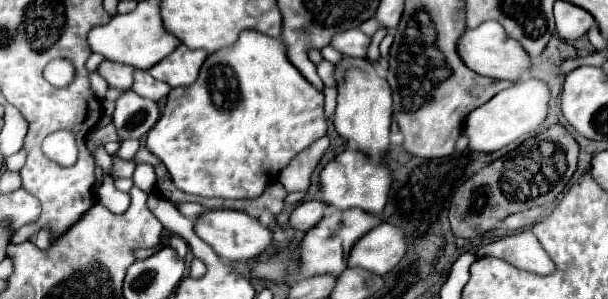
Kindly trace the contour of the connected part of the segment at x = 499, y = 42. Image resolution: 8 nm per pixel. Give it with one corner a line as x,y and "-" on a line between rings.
488,20
488,22
482,22
478,28
468,28
460,40
458,40
458,56
460,60
476,74
482,74
482,76
490,76
490,78
498,78
498,80
522,80
528,70
530,70
530,56
524,52
524,48
512,40
506,30
502,28
502,24
494,22
494,20

